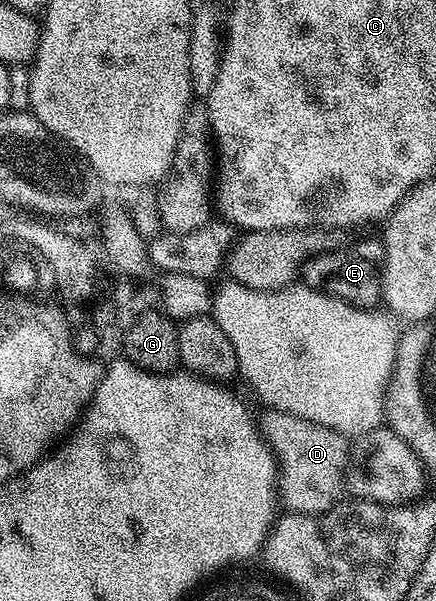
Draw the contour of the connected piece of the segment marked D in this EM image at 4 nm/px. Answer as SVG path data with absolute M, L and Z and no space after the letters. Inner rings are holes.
M271 408L259 415L260 434L268 444L272 455L276 457L278 475L278 498L285 511L294 514L325 514L330 507L337 505L342 491L346 486L346 471L350 457L350 442L345 435L339 434L334 428L326 428L326 424L314 424L314 420L302 420L302 416L290 416L281 410Z

